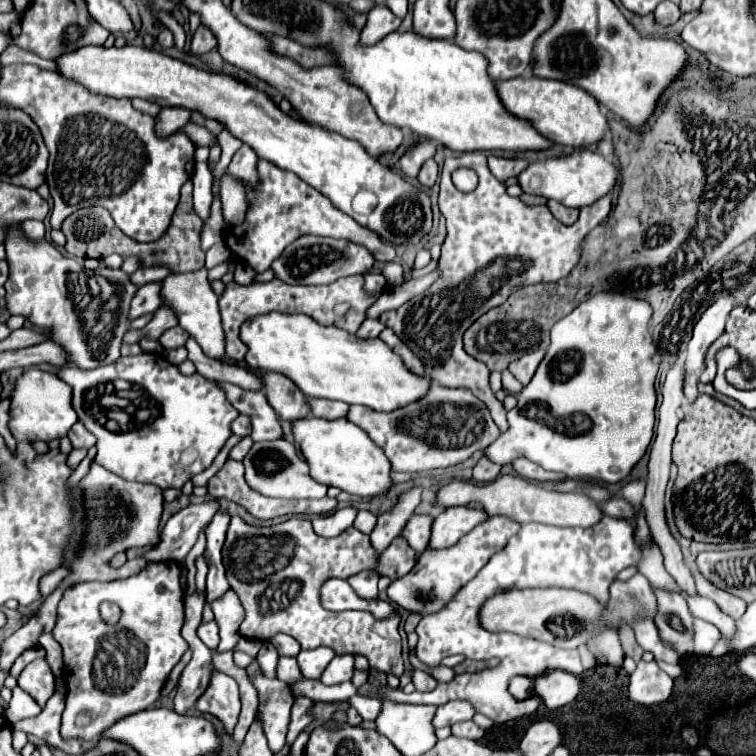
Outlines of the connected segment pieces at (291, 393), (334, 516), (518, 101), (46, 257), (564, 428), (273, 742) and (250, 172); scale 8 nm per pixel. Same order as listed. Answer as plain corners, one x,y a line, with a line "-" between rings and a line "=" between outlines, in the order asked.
266,371
260,375
264,385
264,395
270,407
282,421
294,421
310,415
306,397
298,391
298,387
284,375
=
346,507
346,509
338,509
338,511
334,511
330,515
324,515
324,517
314,517
312,527
322,537
336,537
344,529
352,527
354,519
356,519
356,509
=
530,75
526,79
516,77
506,81
494,81
494,85
496,93
500,95
500,101
512,115
530,121
540,135
558,145
570,145
582,149
596,145
604,137
606,117
600,113
598,101
586,91
580,91
580,87
560,83
556,79
554,81
540,79
536,75
=
18,223
4,225
6,231
6,261
10,267
10,277
6,281
6,307
10,315
22,315
28,319
36,329
48,331
50,339
56,341
64,353
68,355
68,363
80,369
96,369
102,363
114,363
120,357
120,345
122,337
130,329
128,319
128,305
132,301
132,295
136,295
138,287
130,281
130,275
122,269
110,269
106,271
106,279
120,287
120,303
98,303
96,313
88,315
82,305
76,305
70,295
68,277
72,273
84,271
84,267
74,261
72,257
64,257
52,243
46,239
32,241
24,235
=
602,291
598,295
592,295
590,299
586,299
584,303
580,303
570,315
566,315
564,319
560,319
552,331
550,331
550,347
544,355
544,359
540,361
536,375
532,377
532,381
516,395
518,405
508,411
508,431
504,431
486,451
484,455
490,457
494,463
498,465
512,465
518,457
526,457
538,465
542,465
548,471
558,471
564,473
570,479
592,479
592,481
602,481
602,483
618,483
624,477
628,477
628,473
632,471
632,467
642,459
642,455
646,453
652,435
654,435
654,423
656,423
656,389
654,389
654,381
656,381
656,373
658,373
658,365
660,365
660,355
658,349
652,341
652,335
648,331
648,323
652,317
652,307
648,301
644,299
636,299
630,295
622,295
622,293
610,293
610,291
=
254,661
248,669
254,687
260,695
260,715
264,721
264,733
268,739
268,747
278,753
286,743
286,731
290,723
290,709
294,703
294,695
290,687
278,679
268,679
260,671
258,661
=
242,145
242,147
234,153
232,163
230,163
230,167
228,167
226,173
236,175
238,179
244,179
249,185
256,187
256,185
258,185
258,169
256,169
256,165
258,165
256,153
254,153
252,149
248,149
246,145

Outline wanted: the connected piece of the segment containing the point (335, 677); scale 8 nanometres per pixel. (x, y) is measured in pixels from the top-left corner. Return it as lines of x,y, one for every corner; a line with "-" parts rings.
336,655
330,665
324,669
320,681
324,685
334,685
334,683
344,683
350,681
354,673
354,657
352,655

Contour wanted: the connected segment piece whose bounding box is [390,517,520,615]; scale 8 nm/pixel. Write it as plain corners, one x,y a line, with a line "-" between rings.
490,517
488,521
474,527
468,535
464,535
454,547
440,551
424,551
408,575
390,583
390,601
410,613
430,615
440,611
470,579
478,575
478,571
488,563
488,559
498,553
512,535
520,529
518,523
506,517

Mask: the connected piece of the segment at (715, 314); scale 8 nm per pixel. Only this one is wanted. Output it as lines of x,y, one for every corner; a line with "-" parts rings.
734,295
720,297
714,301
700,317
700,321
694,325
694,335
688,343
688,355
686,355
686,375
698,373
704,369
704,355
706,349
724,333
726,319
736,305

